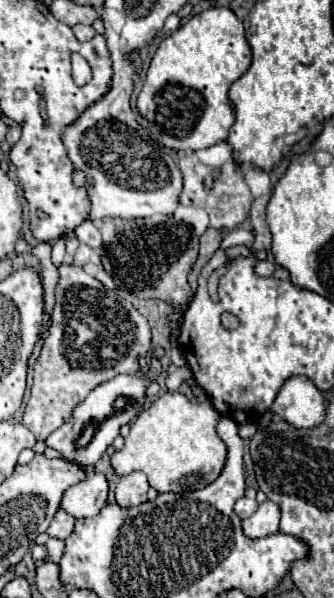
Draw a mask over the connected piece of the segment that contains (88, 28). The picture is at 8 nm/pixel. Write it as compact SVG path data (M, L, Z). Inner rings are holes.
M74 25L72 31L74 31L78 41L90 41L90 39L96 37L96 31L94 31L92 25Z

